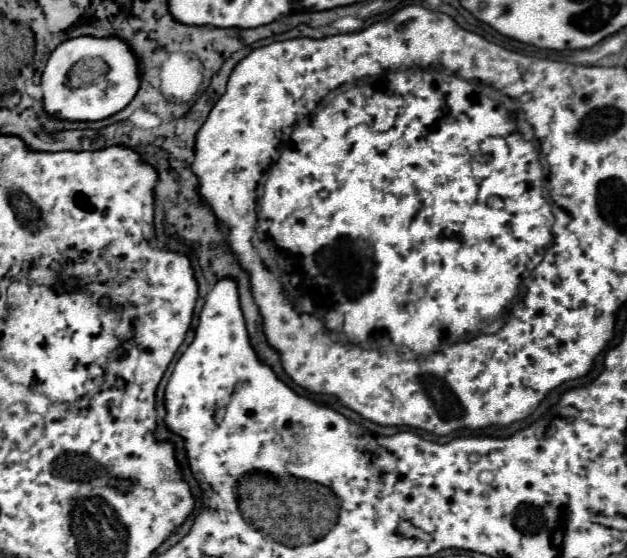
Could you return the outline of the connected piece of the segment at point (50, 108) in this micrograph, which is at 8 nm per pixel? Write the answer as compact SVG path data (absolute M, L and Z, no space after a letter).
M91 36L73 38L51 52L41 76L41 90L43 110L51 118L71 122L103 120L123 110L137 94L137 60L133 60L133 52L129 52L121 40Z

